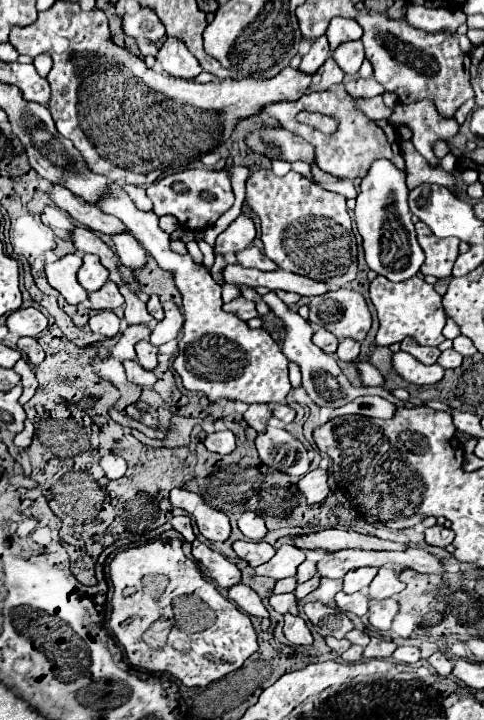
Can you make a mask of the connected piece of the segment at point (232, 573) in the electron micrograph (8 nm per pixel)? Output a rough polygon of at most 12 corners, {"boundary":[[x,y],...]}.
{"boundary":[[193,541],[193,559],[219,587],[241,581],[239,567]]}

